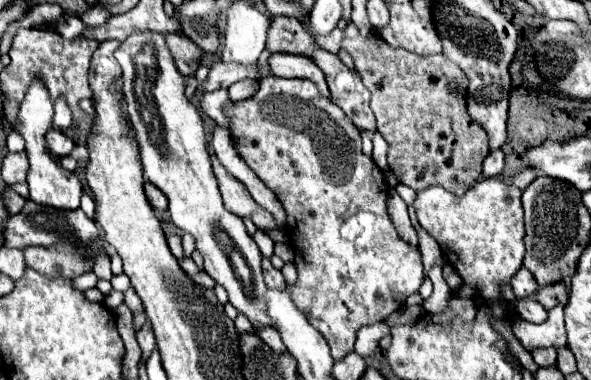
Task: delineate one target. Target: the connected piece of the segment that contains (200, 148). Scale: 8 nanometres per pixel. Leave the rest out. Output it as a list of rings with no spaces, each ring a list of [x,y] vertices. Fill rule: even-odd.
[[[134,32],[116,48],[114,56],[122,66],[122,80],[124,80],[122,92],[130,124],[140,144],[144,178],[156,184],[166,194],[172,222],[180,230],[190,232],[196,238],[196,248],[204,256],[204,270],[216,280],[216,284],[224,286],[230,304],[252,322],[254,332],[268,326],[276,328],[276,324],[272,324],[272,318],[266,312],[266,284],[260,268],[262,254],[254,238],[246,232],[242,218],[228,212],[222,204],[218,180],[210,164],[202,118],[194,108],[194,104],[184,96],[184,76],[178,72],[172,60],[164,34]],[[218,232],[228,234],[234,248],[242,254],[252,274],[248,282],[244,282],[236,274],[230,256],[224,252],[224,248],[216,238]]]

